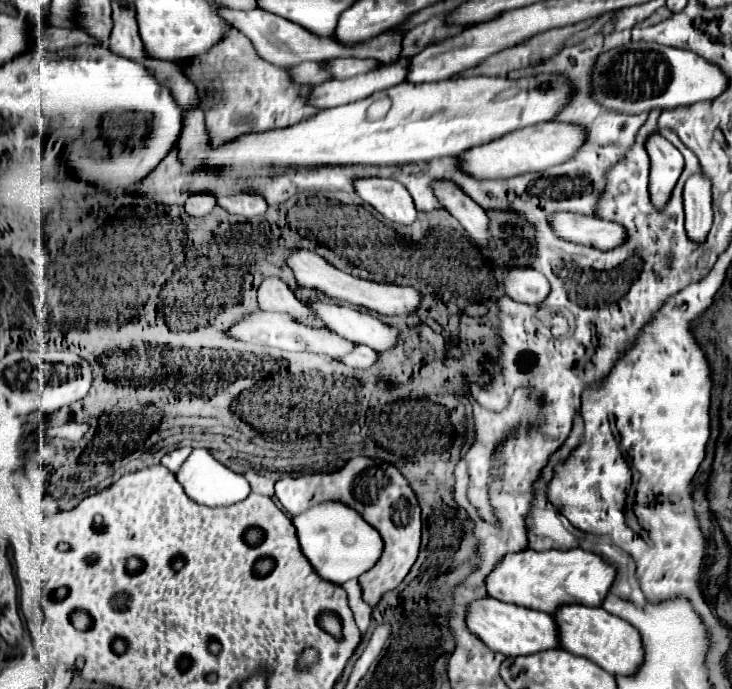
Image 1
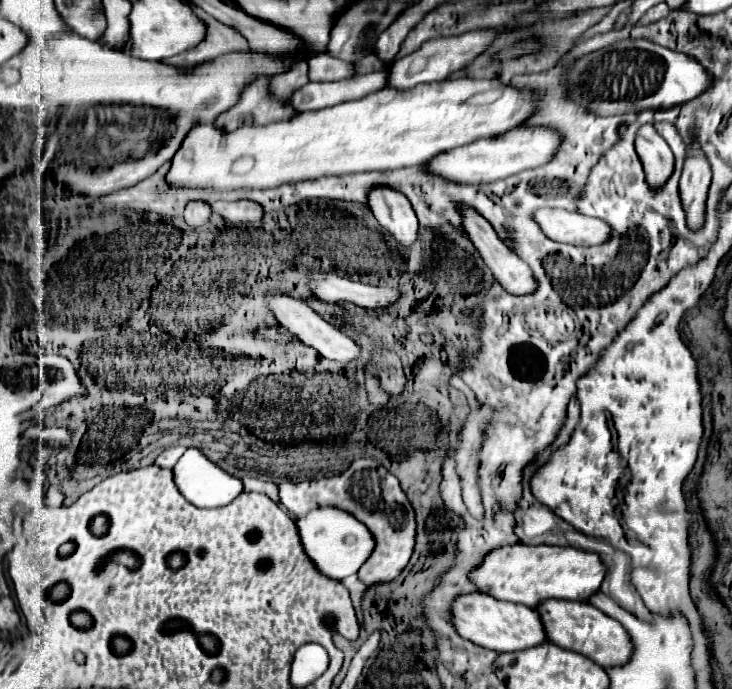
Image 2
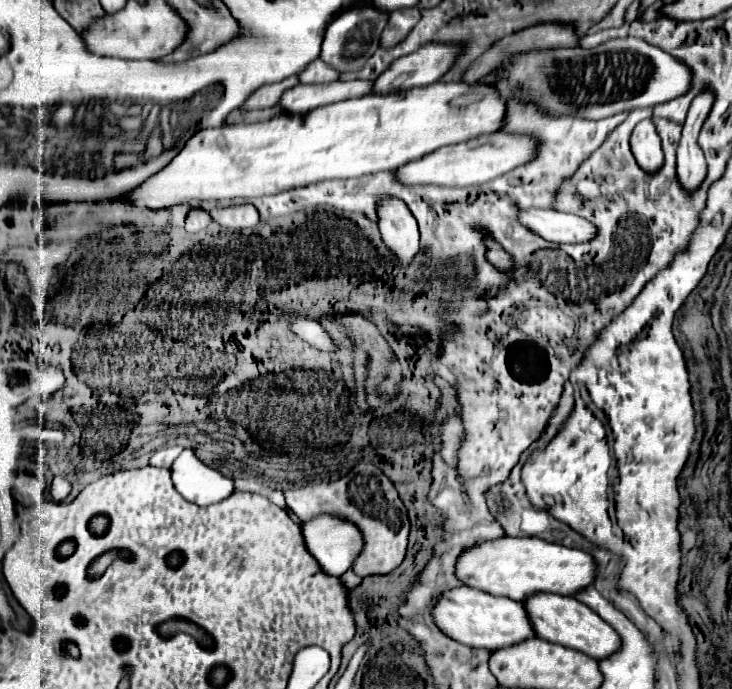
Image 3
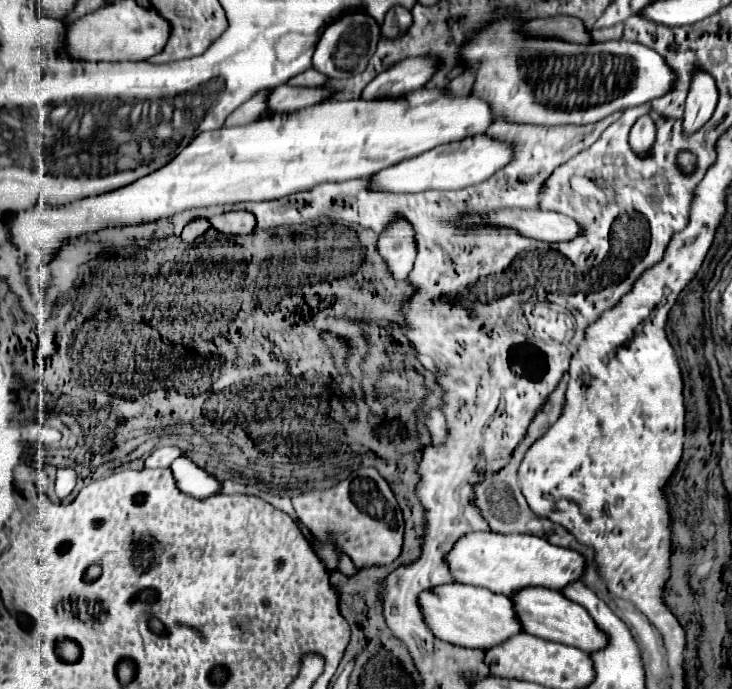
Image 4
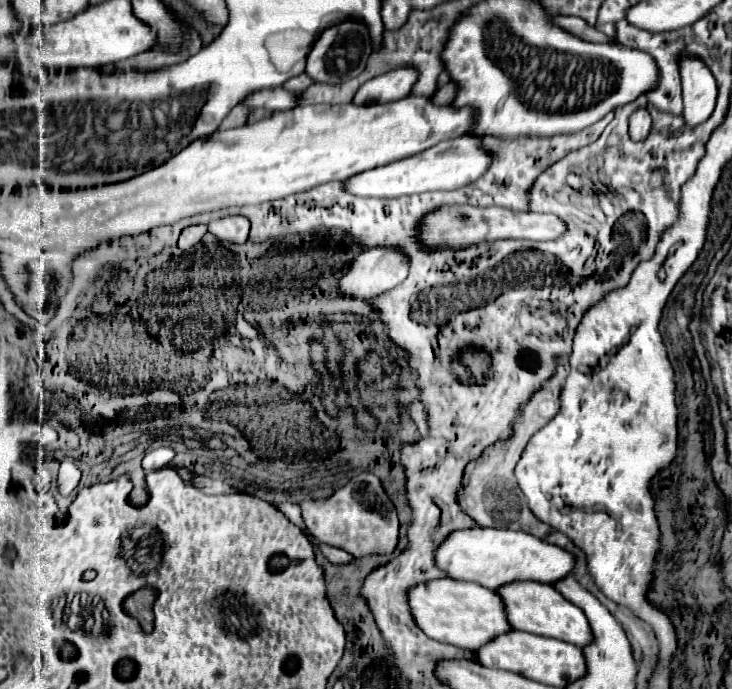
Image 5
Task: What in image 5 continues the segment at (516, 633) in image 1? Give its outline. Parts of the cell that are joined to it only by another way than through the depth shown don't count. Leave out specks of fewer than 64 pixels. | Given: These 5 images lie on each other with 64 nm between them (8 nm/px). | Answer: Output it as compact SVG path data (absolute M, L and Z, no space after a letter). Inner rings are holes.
M452 578L430 580L426 584L414 586L408 594L408 600L412 616L416 616L414 622L422 628L422 632L444 644L476 652L488 644L488 640L512 630L500 596L474 582L460 582Z

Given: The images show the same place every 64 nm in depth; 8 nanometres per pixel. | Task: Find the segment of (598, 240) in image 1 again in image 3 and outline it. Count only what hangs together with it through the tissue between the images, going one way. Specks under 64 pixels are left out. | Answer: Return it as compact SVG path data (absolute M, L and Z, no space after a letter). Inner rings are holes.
M526 210L520 212L520 222L554 244L582 244L596 236L592 222L556 210Z

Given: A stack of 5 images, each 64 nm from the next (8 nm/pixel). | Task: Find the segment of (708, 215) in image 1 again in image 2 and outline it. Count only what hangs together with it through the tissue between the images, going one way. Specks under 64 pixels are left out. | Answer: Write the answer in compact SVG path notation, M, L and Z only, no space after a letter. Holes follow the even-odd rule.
M696 142L692 144L692 148L688 148L688 154L690 156L684 164L684 172L680 178L680 196L682 196L688 228L700 230L706 222L706 198L708 198L712 174Z

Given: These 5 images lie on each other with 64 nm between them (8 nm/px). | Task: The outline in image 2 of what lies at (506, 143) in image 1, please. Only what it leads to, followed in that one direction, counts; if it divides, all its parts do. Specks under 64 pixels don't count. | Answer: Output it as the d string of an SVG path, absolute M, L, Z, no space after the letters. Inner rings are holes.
M518 126L500 136L476 140L462 148L448 150L448 152L432 158L428 166L432 172L442 174L450 180L458 180L458 182L468 182L468 184L494 182L496 178L498 180L508 178L512 174L532 170L540 164L548 164L548 160L552 160L552 156L556 156L556 152L560 150L560 144L562 144L562 136L560 136L560 132L556 132L556 128Z

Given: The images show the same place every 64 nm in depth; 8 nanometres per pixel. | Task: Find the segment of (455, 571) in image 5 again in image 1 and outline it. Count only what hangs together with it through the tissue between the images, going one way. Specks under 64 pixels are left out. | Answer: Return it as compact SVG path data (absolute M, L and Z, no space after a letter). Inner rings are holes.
M574 548L566 552L524 550L518 554L508 554L488 576L486 588L488 588L488 594L496 600L554 614L568 604L600 608L604 604L604 598L610 594L614 580L616 580L616 570L612 568L612 564L606 564L602 556L588 550L582 550L582 548Z

